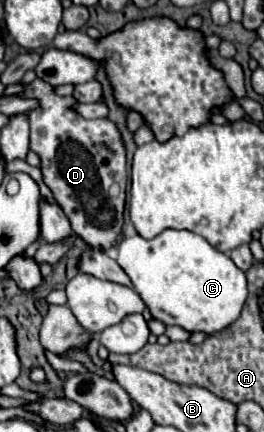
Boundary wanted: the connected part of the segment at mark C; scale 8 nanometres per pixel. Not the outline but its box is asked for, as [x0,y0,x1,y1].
[116,229,248,335]

